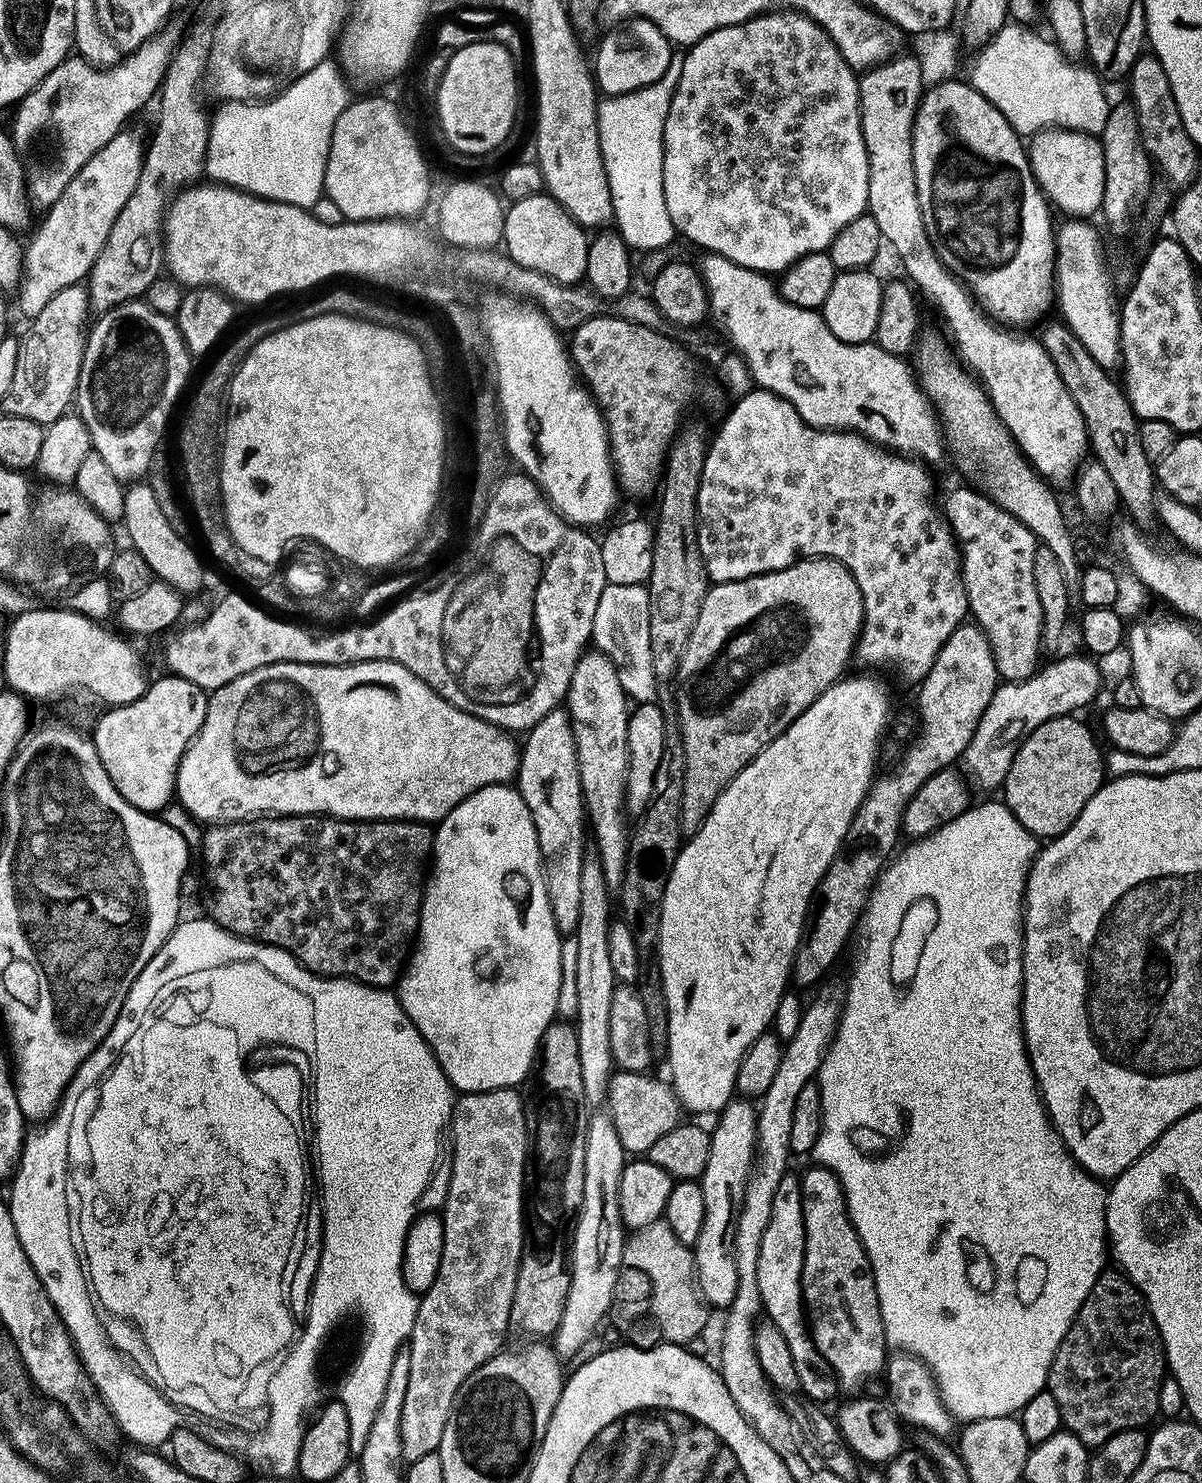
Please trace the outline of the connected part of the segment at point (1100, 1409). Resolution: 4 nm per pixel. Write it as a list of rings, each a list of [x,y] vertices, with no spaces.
[[[1101,1272],[1076,1315],[1076,1321],[1062,1338],[1052,1365],[1048,1367],[1046,1388],[1052,1392],[1058,1404],[1063,1427],[1074,1433],[1086,1446],[1105,1444],[1111,1436],[1127,1428],[1143,1429],[1144,1423],[1155,1414],[1160,1404],[1160,1379],[1163,1376],[1166,1376],[1164,1343],[1160,1340],[1160,1331],[1156,1329],[1143,1296],[1123,1272]]]

